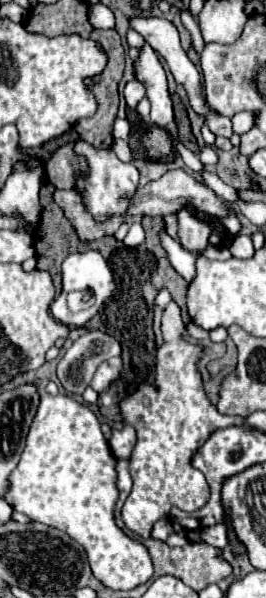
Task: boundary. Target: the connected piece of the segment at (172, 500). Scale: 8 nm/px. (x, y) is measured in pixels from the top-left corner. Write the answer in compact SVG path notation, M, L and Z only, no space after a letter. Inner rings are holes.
M171 300L163 310L161 334L163 344L155 354L155 380L137 384L135 400L119 402L123 424L133 426L137 432L137 444L131 454L133 490L125 500L121 516L127 528L143 538L149 538L151 526L157 520L167 518L173 506L191 512L207 502L207 482L203 474L191 466L191 458L195 450L211 436L211 432L233 424L245 424L245 418L223 416L209 402L197 368L205 348L185 340L187 328L175 300Z

